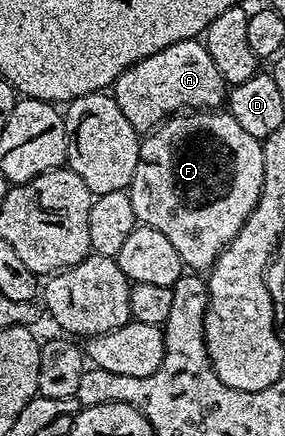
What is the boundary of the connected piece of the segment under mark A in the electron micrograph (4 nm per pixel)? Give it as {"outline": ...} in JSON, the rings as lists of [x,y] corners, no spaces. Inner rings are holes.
{"outline":[[[196,39],[173,43],[128,67],[115,81],[113,96],[135,129],[150,131],[184,111],[218,110],[229,96],[229,86],[217,71],[206,44]]]}

